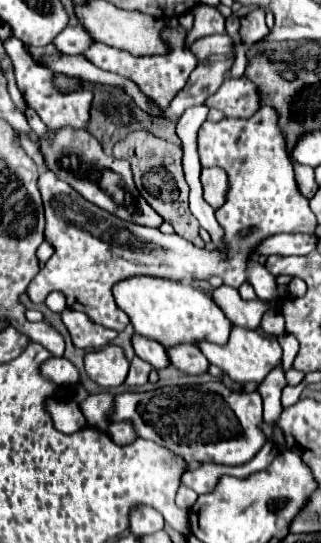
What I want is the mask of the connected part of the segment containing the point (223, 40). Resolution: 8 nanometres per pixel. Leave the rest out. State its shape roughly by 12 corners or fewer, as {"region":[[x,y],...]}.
{"region":[[228,35],[198,39],[190,51],[202,63],[210,55],[230,55],[234,41]]}

